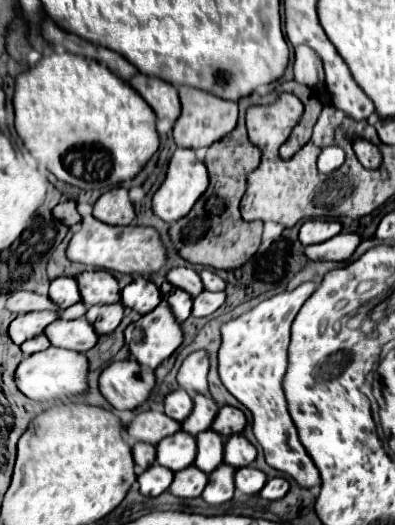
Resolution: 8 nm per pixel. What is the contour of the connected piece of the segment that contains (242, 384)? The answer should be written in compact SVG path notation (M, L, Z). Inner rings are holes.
M308 281L294 291L278 293L252 311L222 325L222 345L218 349L218 375L222 385L252 413L252 431L264 449L266 463L276 471L290 475L300 487L312 489L322 485L320 473L298 439L298 431L288 413L288 403L282 389L282 379L288 369L288 345L290 345L290 325L306 303L306 299L316 291L316 283Z

